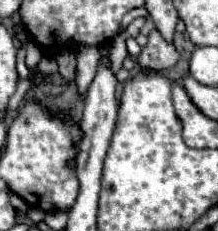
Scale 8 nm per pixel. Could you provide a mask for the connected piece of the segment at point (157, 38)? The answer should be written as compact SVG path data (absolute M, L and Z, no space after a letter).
M155 29L149 33L149 43L139 53L137 63L141 69L147 69L147 71L165 71L165 69L175 67L179 57L181 55L175 49L175 45L165 41L163 35Z

